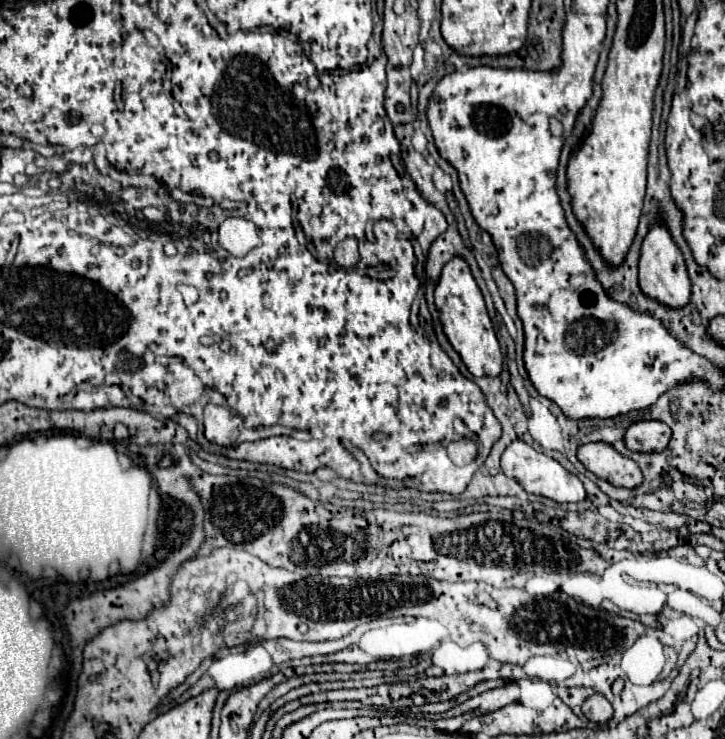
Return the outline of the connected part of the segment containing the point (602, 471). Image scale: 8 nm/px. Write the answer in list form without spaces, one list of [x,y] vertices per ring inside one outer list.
[[[606,443],[582,445],[578,449],[578,459],[596,477],[600,477],[616,487],[634,489],[636,485],[642,483],[642,473],[638,469],[638,465],[632,459],[622,457],[614,447],[610,447]]]

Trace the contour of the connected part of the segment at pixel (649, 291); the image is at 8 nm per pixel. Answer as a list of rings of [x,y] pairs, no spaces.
[[[654,225],[642,243],[640,255],[640,289],[644,295],[668,305],[670,309],[682,309],[690,301],[690,279],[678,245],[672,241],[670,233],[662,225]]]

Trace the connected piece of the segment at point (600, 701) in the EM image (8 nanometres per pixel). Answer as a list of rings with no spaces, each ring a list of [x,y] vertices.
[[[594,693],[592,697],[588,697],[588,701],[584,701],[582,705],[582,713],[588,721],[596,721],[596,723],[606,723],[612,717],[612,705],[608,703],[608,699],[600,693]]]

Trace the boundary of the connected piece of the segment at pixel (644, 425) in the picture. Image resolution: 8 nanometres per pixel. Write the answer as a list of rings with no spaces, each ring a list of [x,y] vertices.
[[[636,421],[626,429],[624,443],[630,451],[658,453],[666,449],[670,435],[670,427],[662,421]]]

